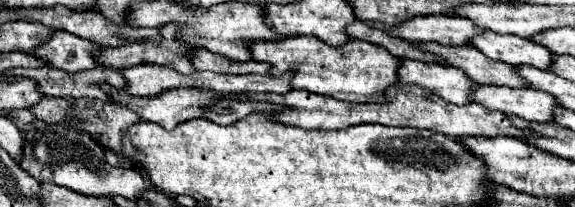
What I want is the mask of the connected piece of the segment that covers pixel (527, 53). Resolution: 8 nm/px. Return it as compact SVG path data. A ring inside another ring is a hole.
M485 32L477 42L473 42L477 50L487 54L493 60L501 60L505 64L523 66L531 64L535 68L549 68L553 64L553 54L545 50L545 46L525 40L521 36L513 34L497 34L497 32Z

